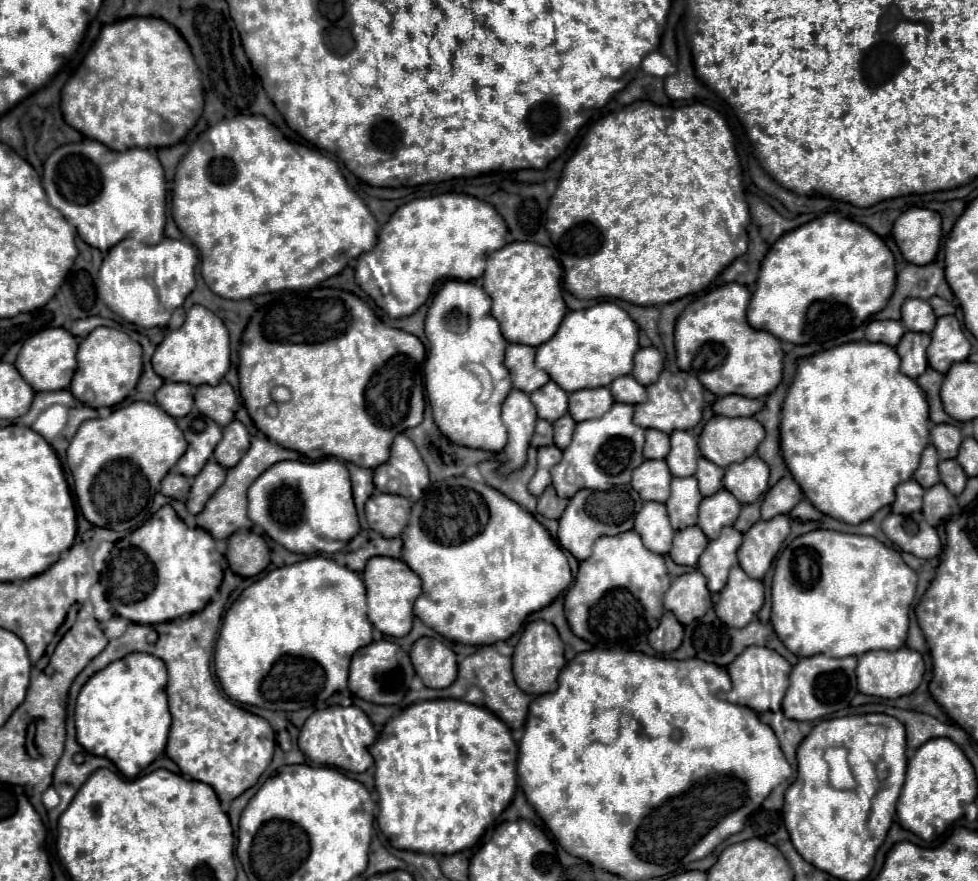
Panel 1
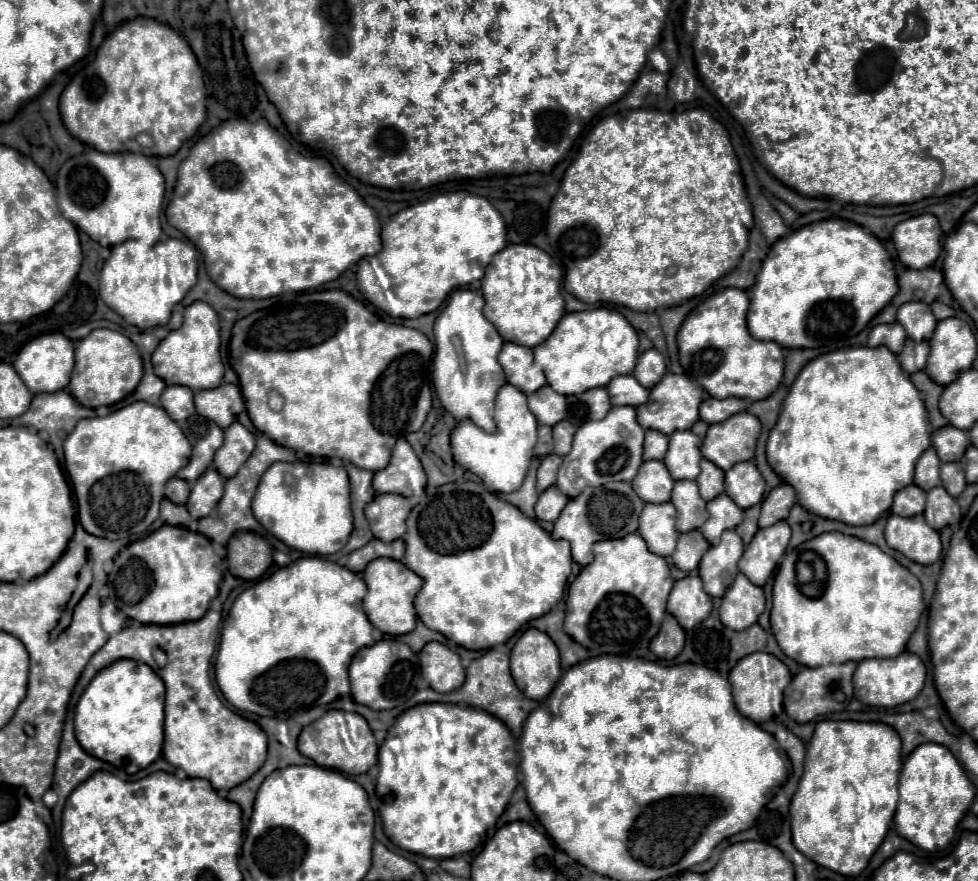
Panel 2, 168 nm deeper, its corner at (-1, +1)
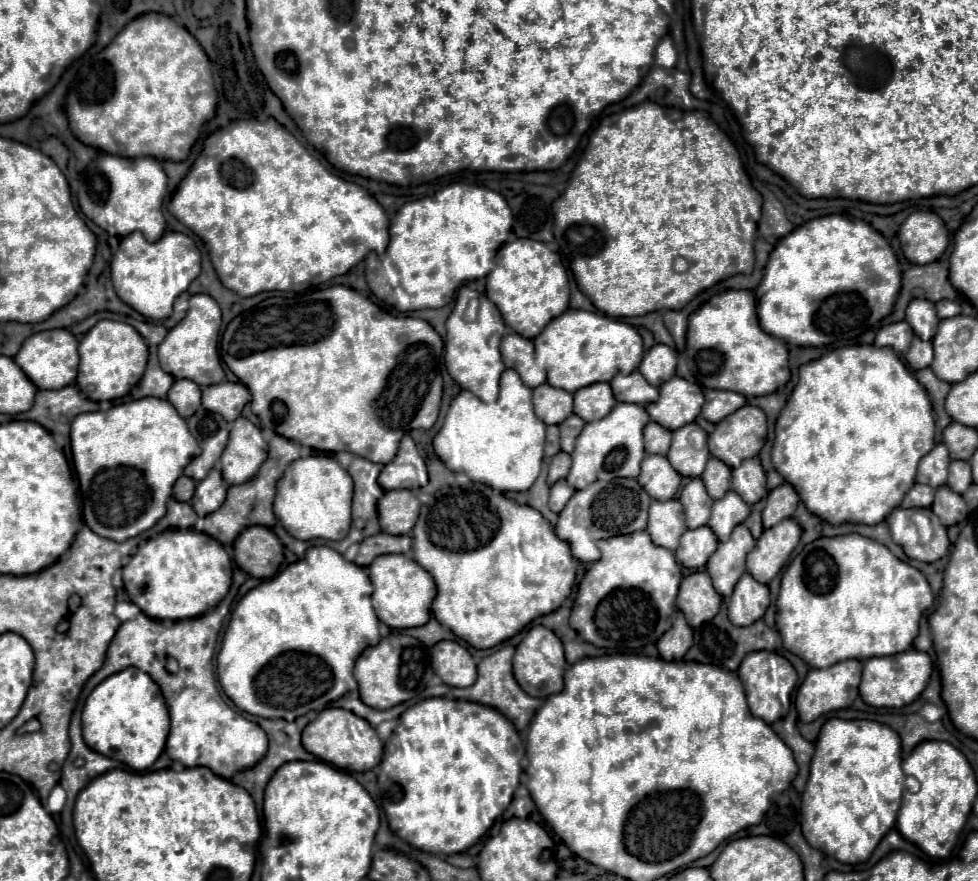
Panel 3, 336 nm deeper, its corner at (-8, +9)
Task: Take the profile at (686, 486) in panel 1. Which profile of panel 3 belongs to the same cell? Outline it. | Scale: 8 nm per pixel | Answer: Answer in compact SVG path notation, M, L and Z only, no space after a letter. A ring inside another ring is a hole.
M692 478L690 484L684 486L680 494L680 504L684 506L688 528L700 528L708 522L712 502L714 500L708 498L708 492L704 490L704 482L700 482L700 478Z

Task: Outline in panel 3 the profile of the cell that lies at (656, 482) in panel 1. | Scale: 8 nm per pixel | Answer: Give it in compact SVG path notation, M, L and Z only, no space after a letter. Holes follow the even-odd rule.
M648 454L642 462L642 472L638 476L640 486L652 494L654 500L668 500L674 498L678 486L680 486L682 476L672 470L670 462L666 456L658 454Z

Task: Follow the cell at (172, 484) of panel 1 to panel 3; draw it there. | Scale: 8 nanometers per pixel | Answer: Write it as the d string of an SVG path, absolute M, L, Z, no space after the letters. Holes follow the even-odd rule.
M180 476L180 478L176 480L176 484L174 484L174 500L178 500L178 502L188 502L188 500L192 498L192 494L194 494L194 488L196 488L196 484L194 484L192 478Z

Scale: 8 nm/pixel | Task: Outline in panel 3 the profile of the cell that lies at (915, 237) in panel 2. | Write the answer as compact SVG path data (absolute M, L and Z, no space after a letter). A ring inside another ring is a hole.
M914 212L898 230L904 256L912 264L930 264L942 256L948 246L948 230L934 212Z

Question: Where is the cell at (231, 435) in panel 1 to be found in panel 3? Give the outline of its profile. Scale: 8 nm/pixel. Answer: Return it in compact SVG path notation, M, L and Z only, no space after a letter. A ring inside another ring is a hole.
M236 418L232 422L230 440L220 456L220 472L228 486L238 486L250 482L262 462L268 458L268 446L262 432L246 418Z

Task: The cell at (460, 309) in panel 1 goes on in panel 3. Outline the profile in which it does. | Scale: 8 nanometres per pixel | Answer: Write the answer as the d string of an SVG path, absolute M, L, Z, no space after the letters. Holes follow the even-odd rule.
M462 286L458 290L456 306L448 316L446 330L448 336L444 360L450 376L458 382L460 388L472 390L482 402L496 402L498 380L504 370L504 362L500 358L500 342L506 334L504 320L500 318L496 306L492 306L484 294Z

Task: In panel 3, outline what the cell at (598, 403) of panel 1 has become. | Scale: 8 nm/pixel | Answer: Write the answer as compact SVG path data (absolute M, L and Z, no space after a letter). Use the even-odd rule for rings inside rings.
M592 384L574 392L574 412L584 418L584 422L594 422L604 418L616 404L608 384Z

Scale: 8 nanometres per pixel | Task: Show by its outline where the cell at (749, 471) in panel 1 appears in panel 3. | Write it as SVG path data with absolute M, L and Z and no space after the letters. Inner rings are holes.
M748 458L732 470L732 490L740 494L740 498L744 498L748 504L756 504L768 494L766 474L758 458Z

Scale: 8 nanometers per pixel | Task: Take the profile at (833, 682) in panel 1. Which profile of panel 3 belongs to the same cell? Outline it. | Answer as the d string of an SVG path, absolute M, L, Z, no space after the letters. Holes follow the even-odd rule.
M844 660L838 662L830 668L812 668L806 676L806 680L802 682L802 686L798 688L796 694L796 710L802 722L812 722L818 716L832 712L832 710L842 710L846 706L850 706L856 700L856 690L860 684L860 670L862 670L862 662L860 660Z

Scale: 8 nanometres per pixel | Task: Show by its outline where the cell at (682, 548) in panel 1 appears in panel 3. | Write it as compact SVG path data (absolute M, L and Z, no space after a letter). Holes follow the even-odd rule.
M700 526L700 530L686 530L682 534L674 556L686 568L704 568L716 546L718 538L712 534L712 530L708 530L708 526Z

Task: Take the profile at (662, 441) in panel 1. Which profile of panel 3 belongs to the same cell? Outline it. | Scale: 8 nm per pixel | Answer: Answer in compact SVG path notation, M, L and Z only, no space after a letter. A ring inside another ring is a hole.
M648 422L648 426L644 428L644 444L648 454L666 454L670 448L670 440L672 432L656 422Z

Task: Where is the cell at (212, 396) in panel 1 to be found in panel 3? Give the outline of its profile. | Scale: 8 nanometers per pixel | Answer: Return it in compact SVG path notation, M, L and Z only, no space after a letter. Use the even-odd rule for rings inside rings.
M220 382L202 390L202 406L210 412L222 414L226 422L234 422L248 400L250 392L240 382Z

